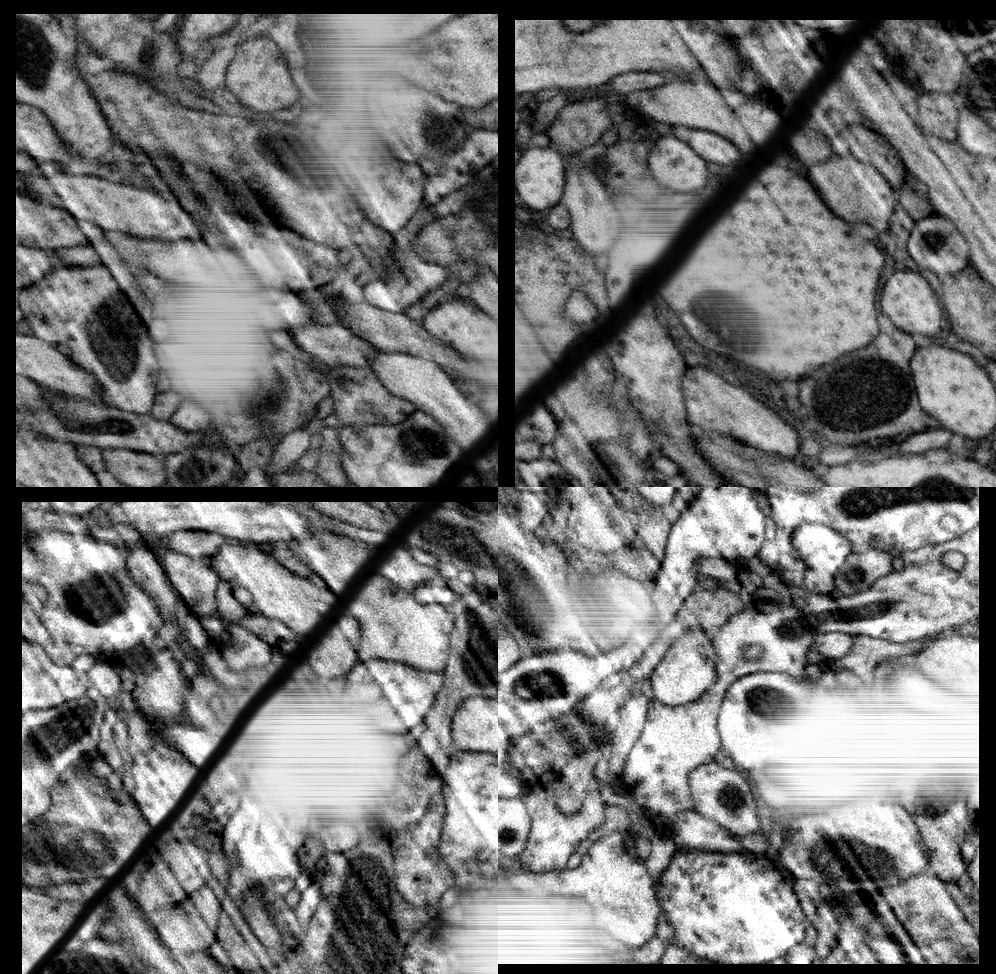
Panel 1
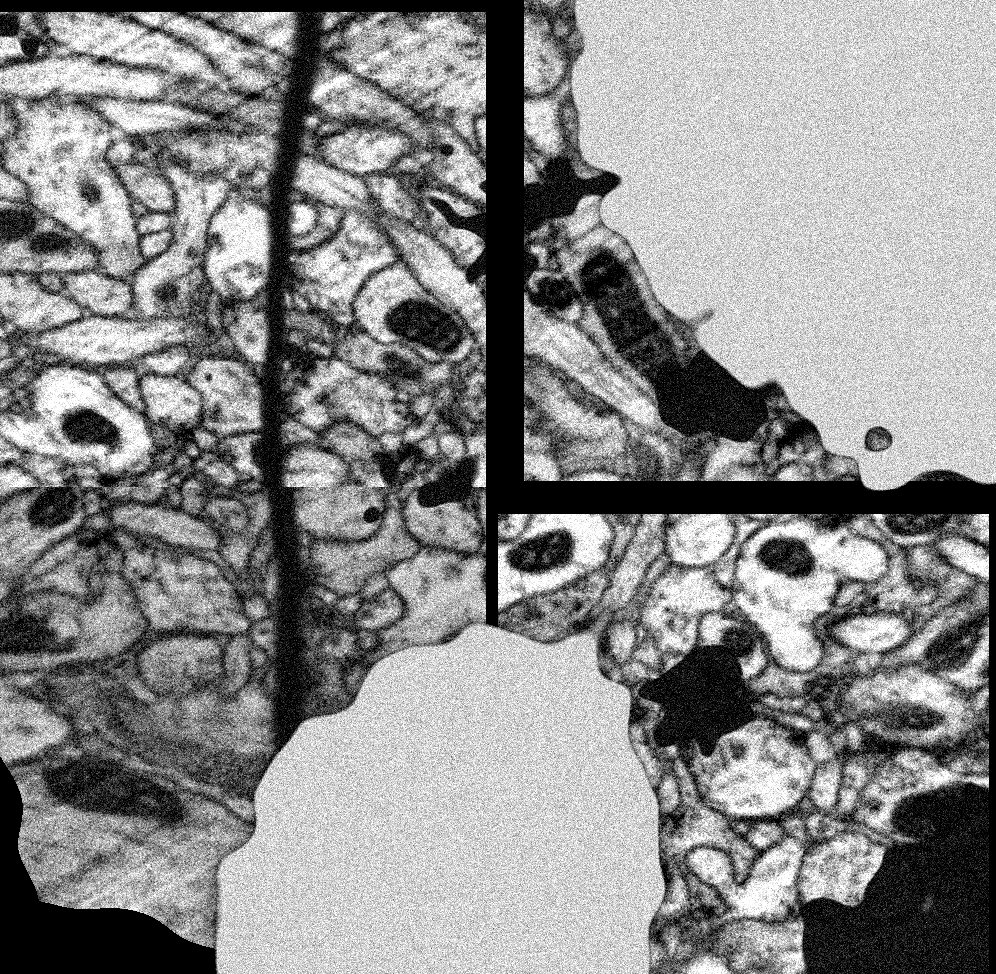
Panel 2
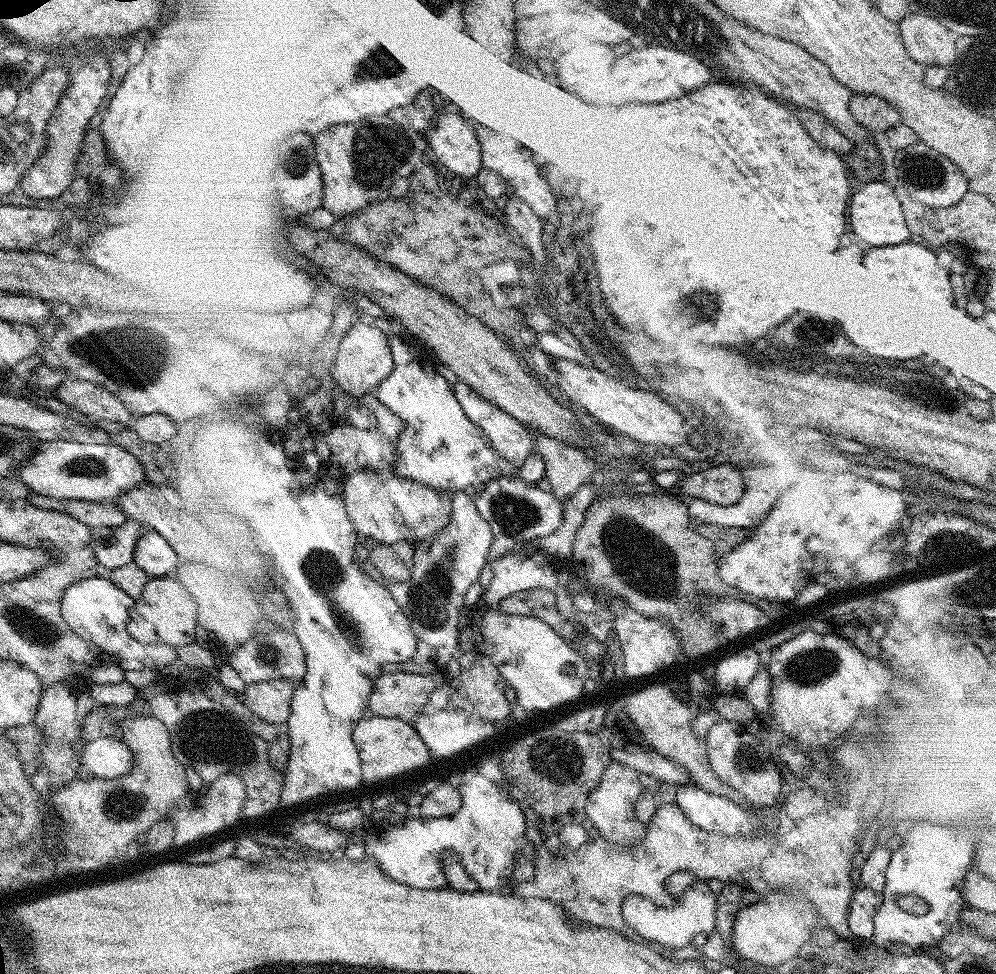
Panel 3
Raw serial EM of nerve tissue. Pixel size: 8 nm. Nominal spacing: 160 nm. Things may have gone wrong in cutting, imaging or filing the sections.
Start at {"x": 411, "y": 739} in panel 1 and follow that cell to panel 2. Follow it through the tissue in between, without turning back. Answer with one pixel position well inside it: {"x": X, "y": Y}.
{"x": 345, "y": 567}

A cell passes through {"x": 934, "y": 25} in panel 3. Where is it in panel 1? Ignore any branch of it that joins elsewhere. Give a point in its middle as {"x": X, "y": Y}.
{"x": 938, "y": 114}

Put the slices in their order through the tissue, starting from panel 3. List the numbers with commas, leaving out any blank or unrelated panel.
3, 2, 1

